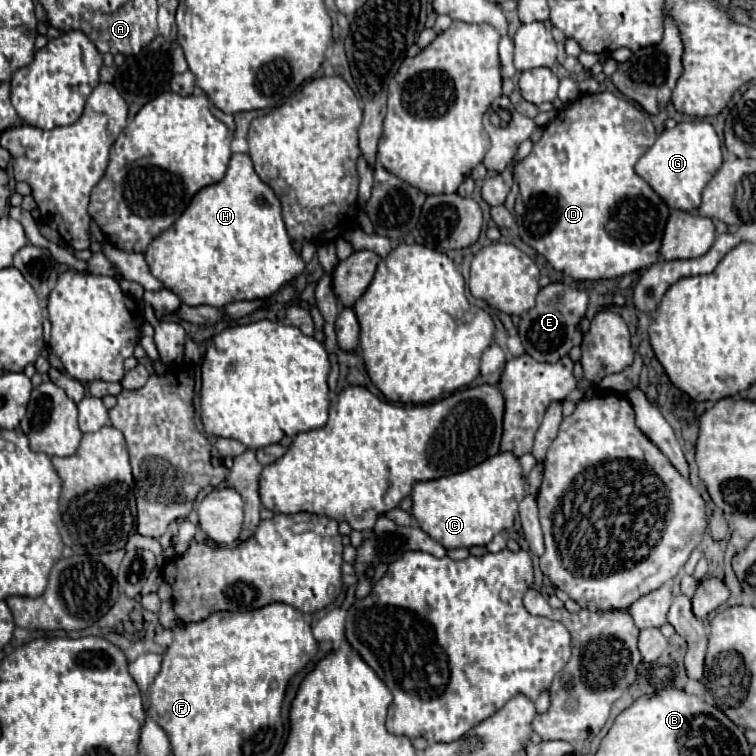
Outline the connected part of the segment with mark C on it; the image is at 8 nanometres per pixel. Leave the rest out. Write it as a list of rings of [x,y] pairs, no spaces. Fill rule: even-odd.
[[[507,451],[449,477],[421,481],[413,487],[413,517],[419,527],[445,549],[487,545],[497,533],[511,529],[519,513],[519,503],[527,497],[527,477],[519,459]]]

